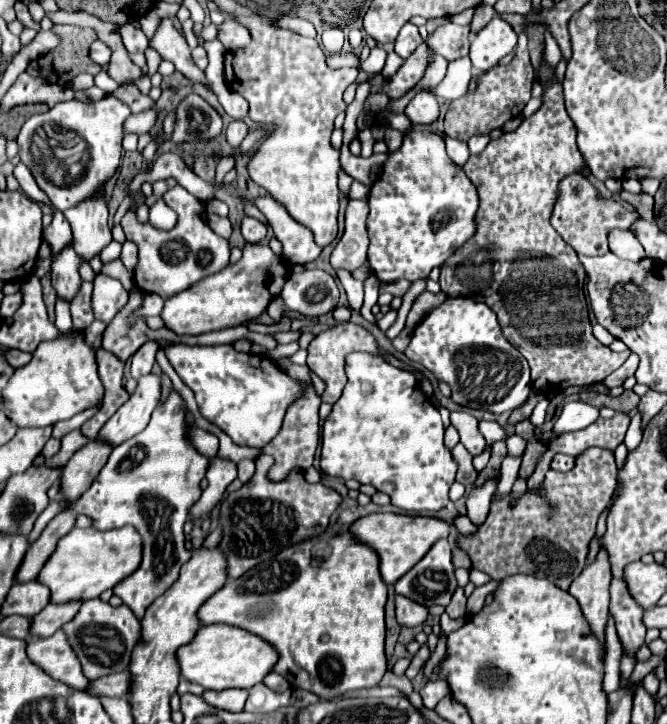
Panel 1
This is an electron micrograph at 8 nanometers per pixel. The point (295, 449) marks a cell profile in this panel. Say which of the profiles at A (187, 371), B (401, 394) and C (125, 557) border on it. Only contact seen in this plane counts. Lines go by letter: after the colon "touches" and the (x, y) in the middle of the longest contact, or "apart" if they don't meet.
A: touches (289, 407)
B: touches (320, 431)
C: apart

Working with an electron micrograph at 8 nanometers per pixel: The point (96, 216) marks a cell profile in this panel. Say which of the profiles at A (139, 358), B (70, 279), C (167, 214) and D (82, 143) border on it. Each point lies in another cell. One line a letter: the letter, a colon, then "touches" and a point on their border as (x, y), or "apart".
A: apart
B: touches (76, 253)
C: apart
D: touches (84, 202)

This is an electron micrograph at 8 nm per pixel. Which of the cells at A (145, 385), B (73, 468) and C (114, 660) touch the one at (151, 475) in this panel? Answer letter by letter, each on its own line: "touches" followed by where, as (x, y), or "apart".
A: touches (142, 430)
B: touches (95, 477)
C: touches (132, 611)

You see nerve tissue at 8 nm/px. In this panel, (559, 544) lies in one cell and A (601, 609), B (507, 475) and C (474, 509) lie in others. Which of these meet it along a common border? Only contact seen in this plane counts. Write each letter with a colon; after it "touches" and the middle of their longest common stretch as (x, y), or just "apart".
A: touches (577, 576)
B: touches (501, 498)
C: touches (487, 515)

